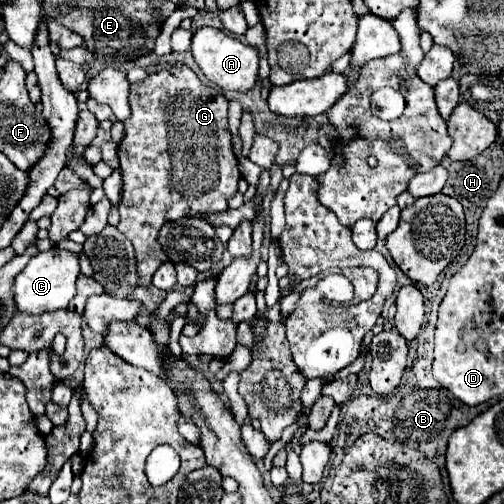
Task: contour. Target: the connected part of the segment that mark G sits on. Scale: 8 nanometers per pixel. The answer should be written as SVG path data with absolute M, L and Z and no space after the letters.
M174 64L170 68L158 70L150 74L144 82L130 86L130 106L132 116L124 122L126 136L118 144L120 172L124 180L122 200L120 200L120 222L118 230L132 242L136 252L136 272L138 284L148 286L152 282L154 272L162 262L166 262L166 254L156 244L158 228L168 220L178 220L188 212L224 212L228 208L228 200L238 190L238 160L232 152L232 136L228 130L228 100L216 88L206 86L196 72L186 64Z

